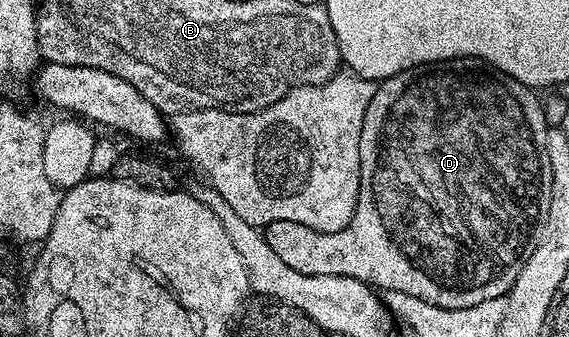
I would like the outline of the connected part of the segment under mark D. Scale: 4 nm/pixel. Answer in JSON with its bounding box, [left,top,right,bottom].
[262,58,550,308]

